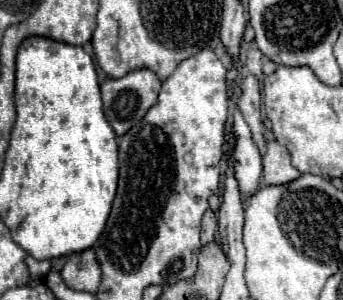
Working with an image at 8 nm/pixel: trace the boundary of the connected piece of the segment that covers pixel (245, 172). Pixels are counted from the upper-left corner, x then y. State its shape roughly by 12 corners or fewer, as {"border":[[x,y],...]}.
{"border":[[232,108],[234,176],[250,196],[260,186],[262,156],[250,126]]}

